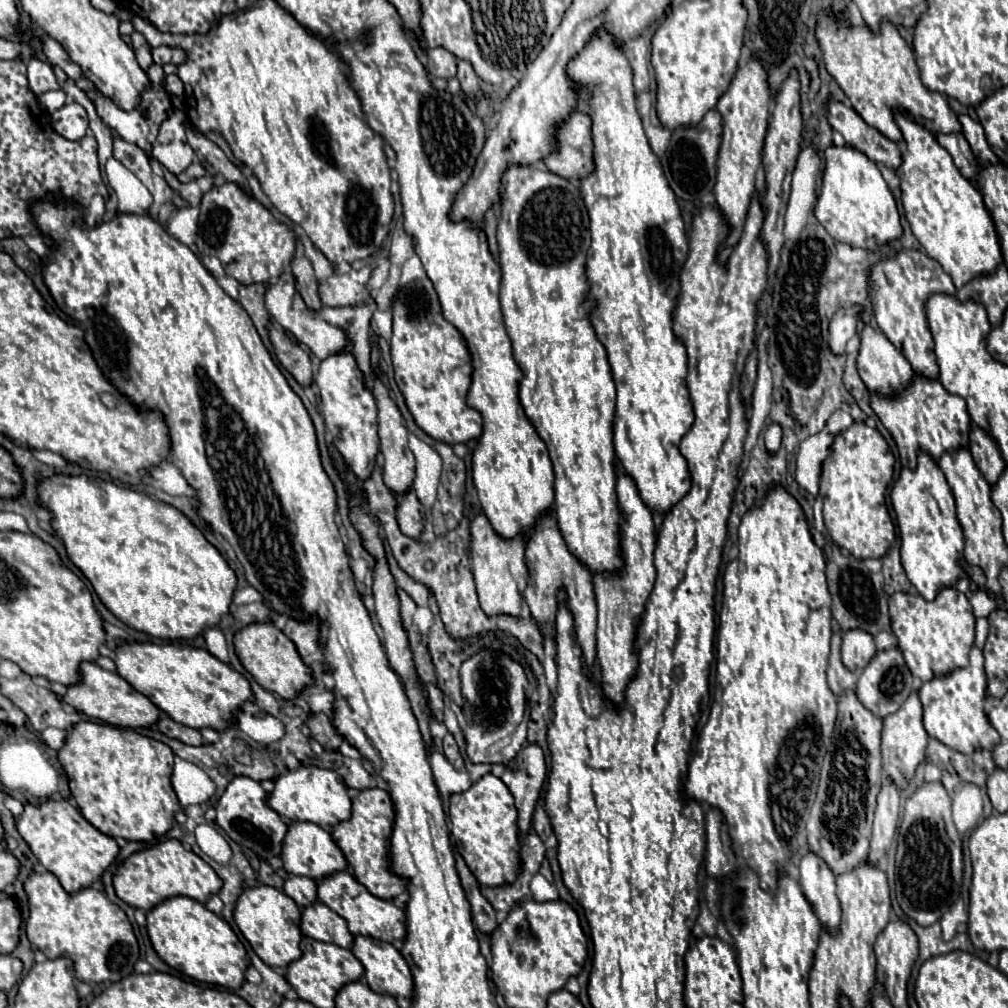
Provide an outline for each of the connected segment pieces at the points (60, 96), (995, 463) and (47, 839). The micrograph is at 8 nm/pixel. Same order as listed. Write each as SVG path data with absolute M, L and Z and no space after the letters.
M51 90L51 92L41 94L41 96L39 96L39 102L41 102L49 112L53 112L53 110L57 110L57 108L61 108L61 106L65 104L65 98L67 98L67 94L65 94L63 90Z
M973 426L969 438L971 438L969 452L971 452L973 460L975 460L975 466L981 470L981 474L985 476L985 480L991 486L995 486L997 478L1005 470L1005 462L1003 462L1003 458L999 454L997 444L993 442L993 438L985 430L981 430L977 426Z
M49 800L39 806L25 804L25 812L17 818L17 830L29 844L31 852L39 858L39 862L59 878L61 886L69 894L101 880L103 872L115 862L119 854L117 842L91 826L83 818L79 808L73 806L69 800Z

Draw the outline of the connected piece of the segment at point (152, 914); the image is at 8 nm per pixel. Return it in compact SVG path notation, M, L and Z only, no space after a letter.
M187 896L169 898L147 912L147 932L163 962L183 972L185 976L229 990L243 986L245 970L249 966L245 946L231 930L231 926L221 916L207 910L205 904Z

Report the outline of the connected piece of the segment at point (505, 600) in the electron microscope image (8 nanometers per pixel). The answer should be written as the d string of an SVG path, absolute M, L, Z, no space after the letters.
M477 510L475 516L469 520L469 530L471 530L471 564L473 564L473 576L475 576L481 608L489 616L495 614L519 616L521 600L527 584L527 568L523 562L525 558L523 536L519 534L515 538L501 538L481 510Z

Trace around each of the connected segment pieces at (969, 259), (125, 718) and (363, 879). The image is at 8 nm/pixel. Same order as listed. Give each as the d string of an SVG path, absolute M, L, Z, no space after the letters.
M897 114L897 124L905 138L903 164L897 174L901 178L903 206L913 234L927 254L953 278L957 288L983 274L993 274L997 266L1003 264L1003 254L999 234L983 196L957 170L949 152L937 142L935 134L915 124L907 114Z
M83 662L81 676L83 678L79 684L69 686L67 696L63 696L63 702L75 706L79 712L87 714L89 718L97 718L121 728L149 728L153 726L153 722L157 722L157 718L161 718L161 710L145 694L137 692L119 674L103 670L95 662Z
M367 788L361 790L357 798L353 798L353 816L331 830L333 840L343 850L355 878L377 898L395 898L407 888L407 880L393 874L389 860L389 838L393 832L393 800L387 790Z

